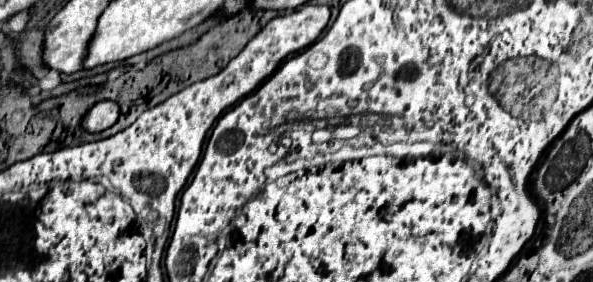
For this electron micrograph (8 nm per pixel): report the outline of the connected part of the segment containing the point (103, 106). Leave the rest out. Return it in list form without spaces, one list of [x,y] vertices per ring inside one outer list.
[[[100,100],[82,116],[82,128],[86,132],[102,132],[118,120],[118,114],[120,114],[120,108],[116,102]]]

